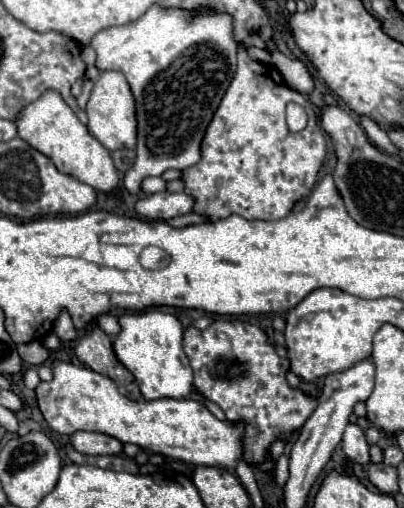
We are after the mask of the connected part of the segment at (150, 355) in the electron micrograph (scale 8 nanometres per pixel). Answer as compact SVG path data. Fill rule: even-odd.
M149 310L143 314L125 314L119 318L121 332L113 342L113 350L123 366L135 376L145 400L187 398L193 390L193 370L181 348L183 326L167 312Z

